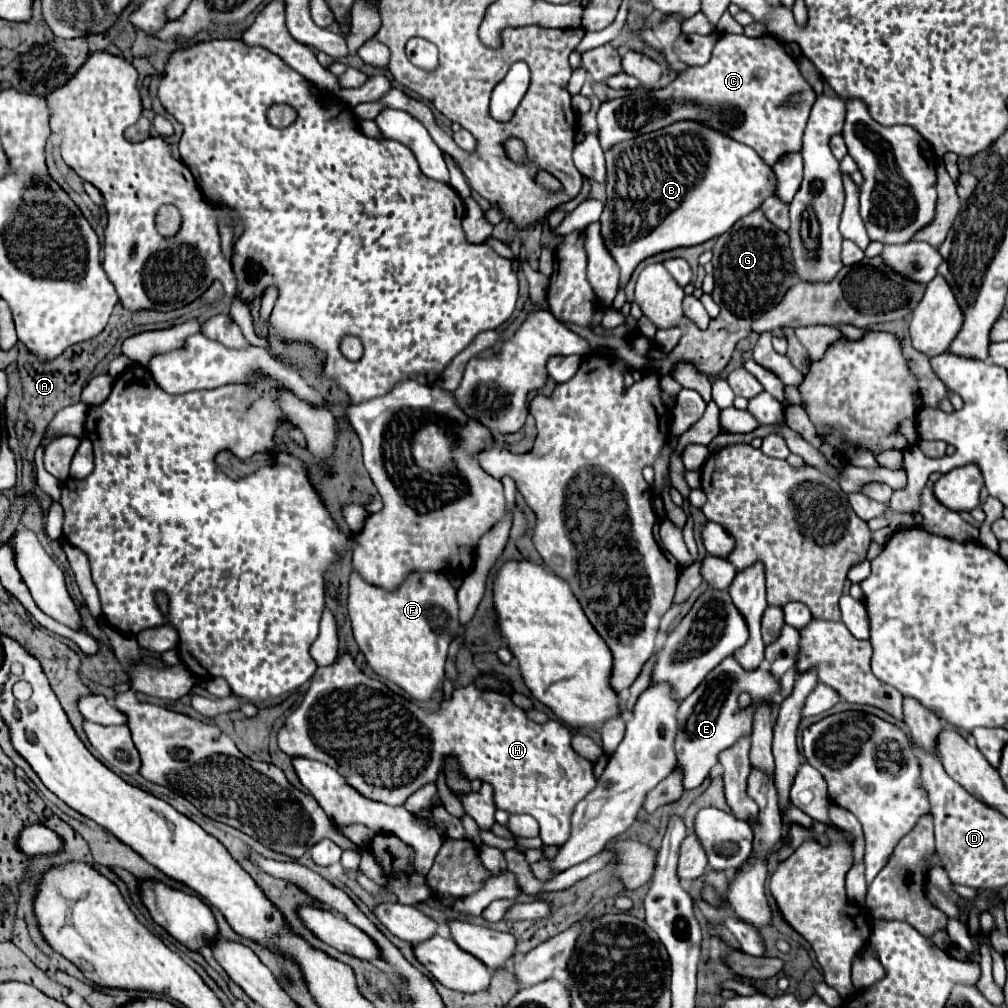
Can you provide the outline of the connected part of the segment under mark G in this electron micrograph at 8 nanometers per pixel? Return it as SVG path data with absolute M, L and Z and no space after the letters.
M760 211L744 217L730 233L724 235L724 243L712 247L712 265L714 265L714 293L712 299L720 307L720 315L710 321L708 329L696 329L688 317L682 319L684 335L680 345L670 351L662 361L650 363L650 371L658 375L670 375L678 363L690 363L706 377L718 377L728 365L734 347L740 339L748 337L752 321L770 311L784 293L798 281L792 265L790 239L784 231L778 231Z

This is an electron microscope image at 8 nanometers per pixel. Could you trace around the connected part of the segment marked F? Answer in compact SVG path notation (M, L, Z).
M358 571L350 573L348 581L348 615L352 621L354 639L364 653L368 665L380 677L396 683L416 701L428 701L434 689L444 681L444 663L448 657L448 647L452 637L458 633L458 601L456 591L448 583L444 573L410 573L402 585L394 591L378 589L360 577Z

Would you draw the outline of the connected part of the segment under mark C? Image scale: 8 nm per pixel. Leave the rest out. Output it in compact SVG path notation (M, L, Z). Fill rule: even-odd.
M724 35L714 47L710 63L706 63L704 67L688 67L680 71L678 77L662 89L640 91L622 99L612 99L602 103L598 111L600 145L606 151L624 139L632 139L638 135L664 129L664 125L672 125L674 121L692 119L702 125L710 125L720 133L726 133L730 139L738 143L752 147L766 165L774 167L774 163L782 155L790 155L802 149L802 133L804 133L810 109L814 105L814 99L816 97L814 97L812 85L802 77L798 65L784 51L780 41L776 41L774 37L750 39L746 35ZM790 95L798 95L798 103L786 103Z

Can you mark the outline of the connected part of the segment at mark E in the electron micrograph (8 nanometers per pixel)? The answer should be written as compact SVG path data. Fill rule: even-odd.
M726 657L722 665L712 669L702 685L694 689L692 695L688 695L676 713L678 719L678 733L674 739L674 751L676 751L676 767L682 773L682 785L684 789L696 789L702 785L706 775L712 771L712 767L718 763L718 755L734 745L738 737L752 733L752 713L754 713L754 701L766 699L774 705L780 701L780 683L778 679L766 671L764 667L758 667L756 671L744 671L734 657ZM742 691L748 691L752 697L752 705L746 711L738 709L738 695Z

